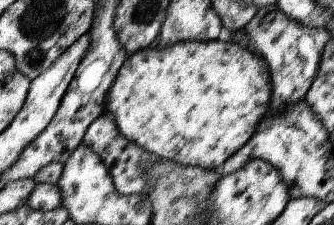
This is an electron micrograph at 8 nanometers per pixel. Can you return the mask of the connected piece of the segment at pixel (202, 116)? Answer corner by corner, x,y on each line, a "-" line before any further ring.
219,39
185,41
164,49
154,44
128,55
108,91
104,113
114,119
118,131
128,141
136,142
150,154
183,166
214,170
252,139
256,127
269,112
270,99
272,79
268,63
252,49

